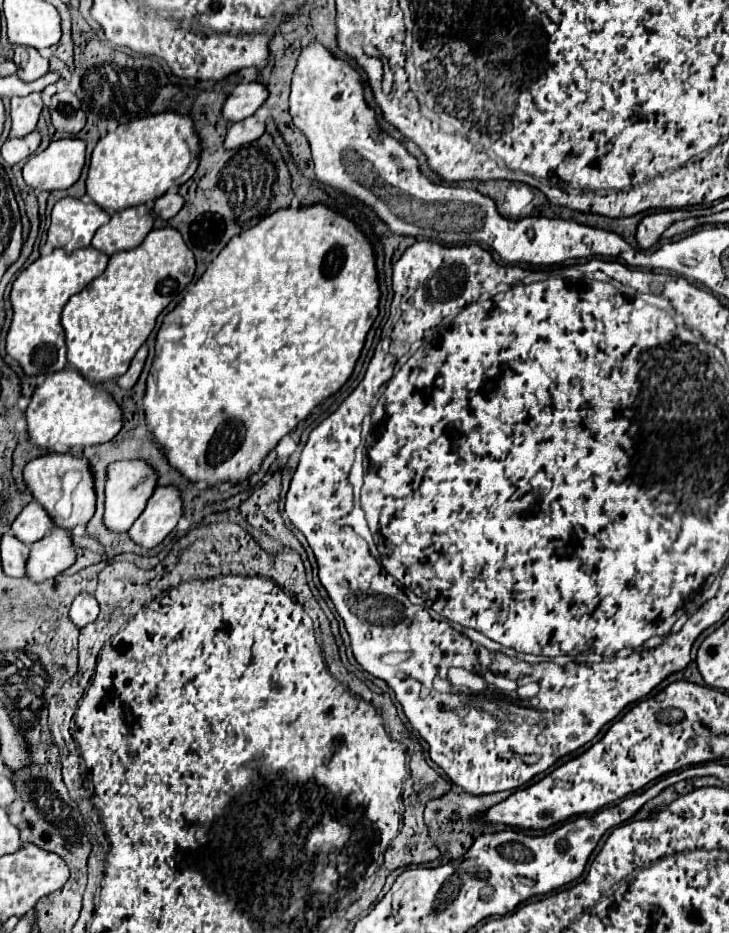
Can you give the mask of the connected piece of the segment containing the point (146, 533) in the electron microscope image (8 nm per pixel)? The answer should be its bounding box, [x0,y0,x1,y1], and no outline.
[129,486,183,548]

